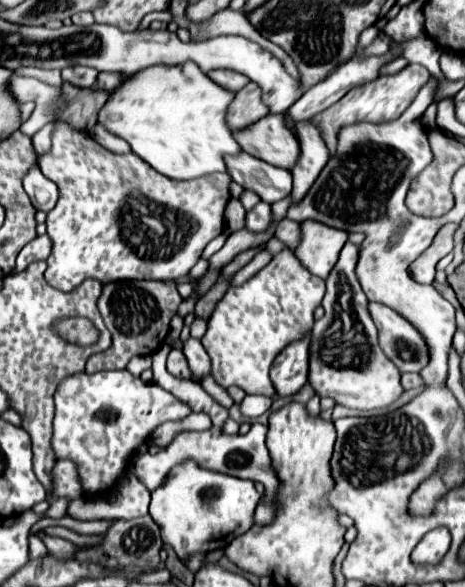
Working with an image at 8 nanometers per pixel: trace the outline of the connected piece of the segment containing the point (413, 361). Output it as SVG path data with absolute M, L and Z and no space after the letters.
M371 303L369 311L379 329L379 343L387 357L395 361L401 373L419 373L429 361L429 347L425 337L415 331L415 325L403 319L403 315L395 313L391 307Z

